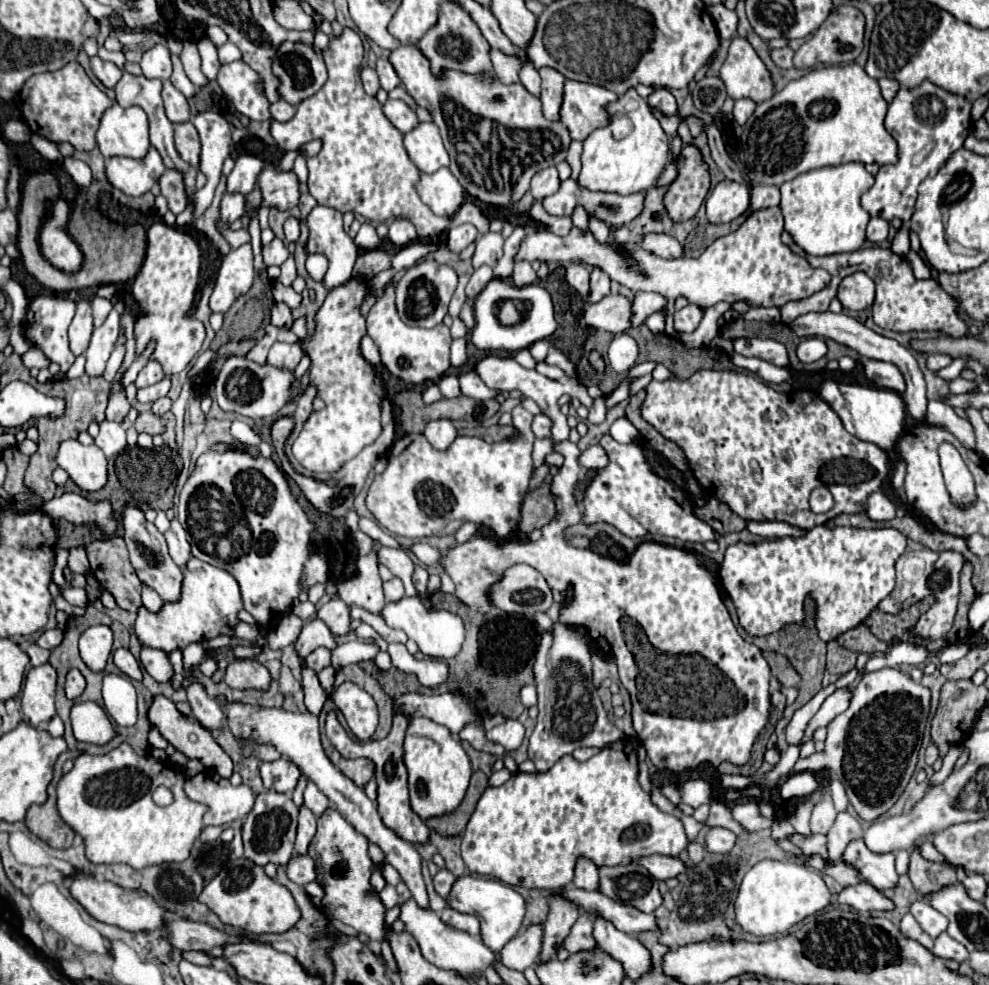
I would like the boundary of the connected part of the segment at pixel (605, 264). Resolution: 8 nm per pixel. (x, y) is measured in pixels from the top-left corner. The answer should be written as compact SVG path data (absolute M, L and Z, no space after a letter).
M772 206L772 208L764 208L758 212L752 212L746 222L736 230L730 232L722 238L718 238L716 242L712 242L704 254L700 258L678 258L678 260L664 260L652 252L642 250L640 246L628 246L628 244L620 244L618 242L598 242L588 230L582 232L580 228L572 228L568 236L556 236L550 230L538 230L526 236L524 246L520 248L520 254L516 254L516 262L518 260L540 260L540 262L558 262L564 264L568 262L582 262L582 264L590 264L590 266L600 266L612 280L632 288L632 290L646 290L646 292L658 292L664 298L678 298L684 296L688 300L688 304L698 306L700 310L706 310L718 302L736 302L736 300L744 300L750 306L784 306L790 300L800 300L806 296L812 296L814 292L822 290L828 282L830 282L830 274L822 268L812 268L808 264L808 260L796 252L792 252L782 240L780 234L784 230L784 220L780 214L780 208Z

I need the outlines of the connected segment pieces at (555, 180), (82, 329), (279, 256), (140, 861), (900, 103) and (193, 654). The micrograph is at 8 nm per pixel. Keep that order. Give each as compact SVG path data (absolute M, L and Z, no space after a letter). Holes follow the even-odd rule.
M550 166L550 168L544 168L538 174L534 174L532 184L530 184L530 194L536 200L544 200L546 196L554 194L558 190L558 186L560 186L558 170L556 170L556 166Z
M80 300L76 306L76 316L68 330L70 336L70 350L74 356L80 356L86 352L92 336L92 308L88 300Z
M274 238L268 246L262 248L262 256L264 256L266 266L272 266L272 264L280 266L280 264L284 264L288 260L290 252L288 252L288 248L284 246L284 242L280 238Z
M120 744L118 748L102 754L82 754L74 760L74 768L70 774L64 774L58 784L58 812L62 820L84 838L86 844L86 858L94 864L114 864L114 862L126 862L128 866L140 870L144 866L160 864L160 862L182 862L190 856L190 850L194 842L198 840L204 824L202 816L206 814L206 806L190 800L182 786L184 786L184 772L178 764L172 764L170 760L160 762L156 758L138 756L128 744ZM160 784L168 786L174 792L172 806L156 806L152 800L154 788Z
M928 80L918 88L900 88L896 98L890 102L886 116L886 130L898 142L898 162L878 170L874 186L862 196L862 208L870 216L880 216L888 222L892 218L908 222L914 214L920 182L928 176L934 176L948 162L948 158L964 146L966 136L972 132L970 110L970 100Z
M202 642L188 644L188 646L184 648L184 672L190 674L190 666L192 666L192 664L198 664L204 656L206 656L206 652L204 652L204 648L202 648Z

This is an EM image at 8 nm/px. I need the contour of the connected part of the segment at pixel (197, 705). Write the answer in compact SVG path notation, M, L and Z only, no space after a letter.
M196 680L188 686L186 692L188 692L188 702L192 706L194 718L210 732L220 730L224 726L224 710L222 710L222 706L214 698L208 698L204 688Z

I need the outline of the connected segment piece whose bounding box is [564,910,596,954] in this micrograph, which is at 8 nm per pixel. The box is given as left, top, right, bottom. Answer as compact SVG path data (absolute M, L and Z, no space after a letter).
M580 910L578 920L574 922L574 926L570 928L570 934L564 940L564 948L574 954L576 950L588 950L596 946L596 940L592 938L592 918L588 912Z

